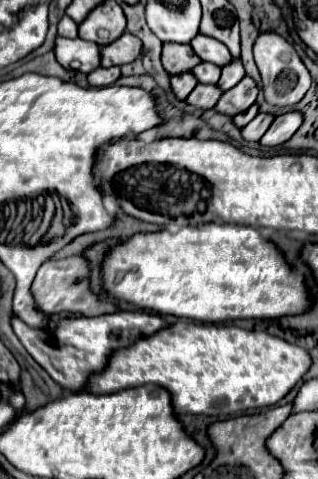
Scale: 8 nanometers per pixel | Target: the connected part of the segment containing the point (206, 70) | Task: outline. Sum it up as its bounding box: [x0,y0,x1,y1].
[193,62,221,84]

